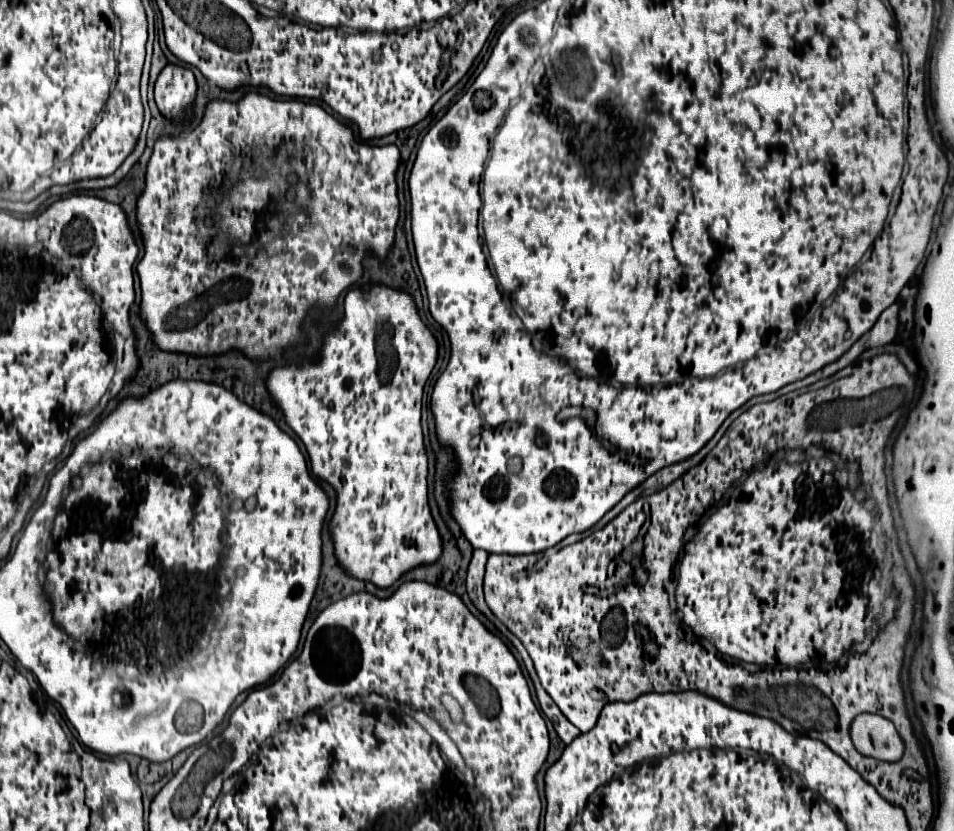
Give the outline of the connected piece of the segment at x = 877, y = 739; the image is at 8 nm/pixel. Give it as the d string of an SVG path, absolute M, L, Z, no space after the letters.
M856 716L850 728L850 736L858 752L862 752L864 756L872 756L884 762L894 762L904 756L904 740L900 738L896 726L884 716Z

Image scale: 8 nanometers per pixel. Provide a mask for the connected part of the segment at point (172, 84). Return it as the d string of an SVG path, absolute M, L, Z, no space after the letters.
M168 64L158 74L154 84L154 98L158 110L172 120L182 120L184 110L192 104L196 96L196 80L192 70Z

